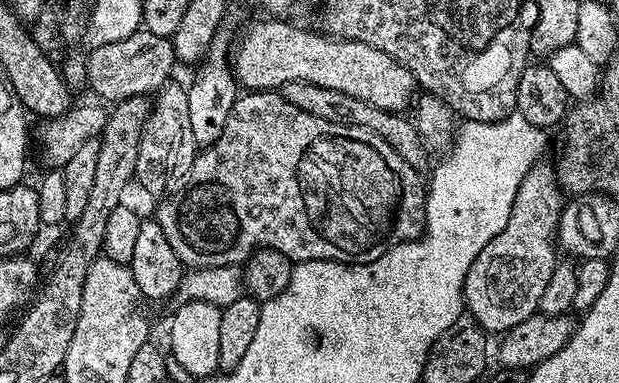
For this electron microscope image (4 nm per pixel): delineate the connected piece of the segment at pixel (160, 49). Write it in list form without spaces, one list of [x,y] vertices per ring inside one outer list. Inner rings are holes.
[[[145,29],[132,31],[120,41],[94,47],[91,52],[86,62],[88,87],[100,98],[110,99],[111,104],[119,103],[121,99],[131,99],[137,95],[149,96],[157,92],[159,87],[166,86],[173,76],[170,74],[176,68],[173,42]]]

